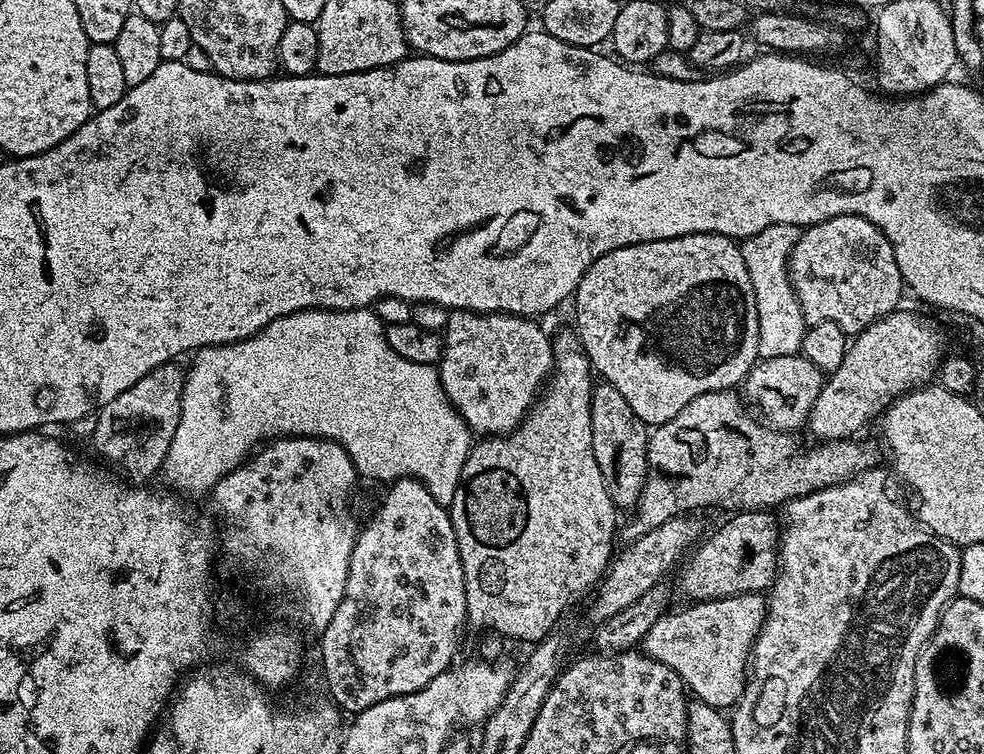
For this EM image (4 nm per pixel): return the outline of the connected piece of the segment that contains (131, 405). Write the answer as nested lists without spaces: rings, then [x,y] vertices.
[[[173,362],[150,370],[150,374],[138,378],[138,382],[134,382],[134,386],[130,386],[130,390],[122,390],[122,394],[118,394],[118,398],[114,398],[114,402],[106,402],[106,406],[100,409],[96,416],[96,428],[92,431],[90,443],[96,447],[101,461],[109,460],[109,462],[104,462],[109,465],[117,464],[129,476],[125,477],[133,485],[143,485],[146,482],[144,480],[154,475],[155,472],[157,475],[163,469],[164,459],[170,450],[170,442],[174,442],[174,430],[178,428],[186,375],[185,369],[183,367],[180,369],[178,365],[179,363]]]

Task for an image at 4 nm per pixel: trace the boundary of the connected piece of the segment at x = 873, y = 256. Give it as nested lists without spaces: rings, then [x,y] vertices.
[[[835,216],[807,225],[789,254],[788,278],[800,303],[805,325],[834,322],[834,326],[838,326],[845,334],[861,332],[879,316],[888,316],[897,311],[901,307],[900,295],[906,292],[898,262],[894,262],[892,244],[884,231],[861,216]]]

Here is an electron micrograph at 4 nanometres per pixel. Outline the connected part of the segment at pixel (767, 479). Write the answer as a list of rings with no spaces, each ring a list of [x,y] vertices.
[[[732,390],[702,394],[694,398],[690,406],[682,406],[670,422],[651,429],[645,482],[634,507],[636,517],[628,524],[629,537],[646,534],[675,516],[695,513],[695,508],[712,508],[715,504],[732,508],[728,510],[772,510],[775,504],[787,505],[789,500],[842,484],[873,467],[871,454],[856,438],[825,440],[817,443],[817,448],[800,452],[789,433],[769,428],[749,411],[745,401],[736,394]]]

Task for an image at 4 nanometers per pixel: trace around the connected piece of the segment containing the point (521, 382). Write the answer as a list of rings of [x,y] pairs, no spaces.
[[[449,311],[448,325],[442,329],[444,351],[440,354],[440,381],[449,404],[477,437],[502,436],[514,431],[538,393],[552,375],[552,340],[535,319],[509,312]]]

